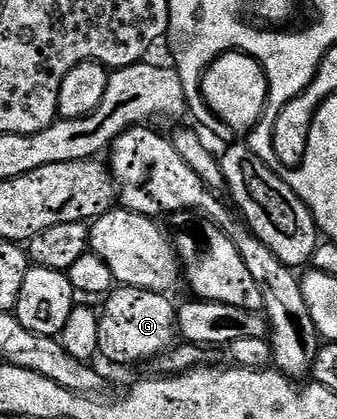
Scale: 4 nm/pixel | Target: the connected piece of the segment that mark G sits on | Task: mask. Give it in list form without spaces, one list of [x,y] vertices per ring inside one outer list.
[[[116,286],[111,294],[106,296],[107,303],[101,307],[99,315],[99,355],[111,363],[143,363],[146,359],[158,360],[164,351],[170,351],[177,339],[175,326],[176,304],[170,303],[166,294],[158,291],[146,291],[136,287]]]

